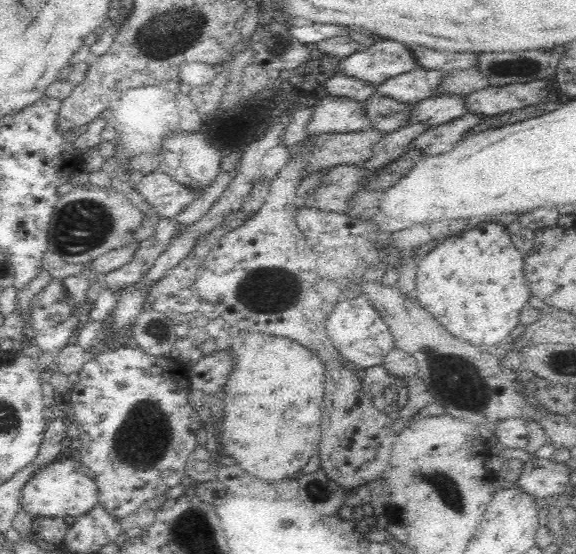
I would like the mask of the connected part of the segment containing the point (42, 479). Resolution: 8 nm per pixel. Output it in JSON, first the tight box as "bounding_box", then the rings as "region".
{"bounding_box":[20,456,99,521],"region":[[[61,456],[46,467],[38,470],[34,477],[20,489],[20,505],[22,506],[23,521],[32,517],[62,517],[73,520],[88,513],[96,503],[99,503],[97,481],[94,475],[82,462]]]}

